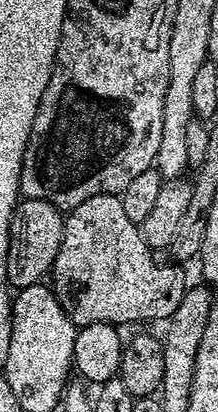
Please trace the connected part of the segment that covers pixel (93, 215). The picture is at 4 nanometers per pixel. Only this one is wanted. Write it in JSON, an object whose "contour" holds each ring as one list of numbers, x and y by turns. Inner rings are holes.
{"contour":[[114,193,93,195,93,199,85,199,85,203,66,214,63,222,63,242,57,251,55,265,50,276,55,277,53,288,55,298,61,307,67,310,76,327,101,323,124,327,134,321,166,322,177,311,181,299,187,293,189,280,179,269,171,265,154,265,147,261,139,265,139,245,141,249,141,229,138,224,129,221,123,213,122,196]]}

